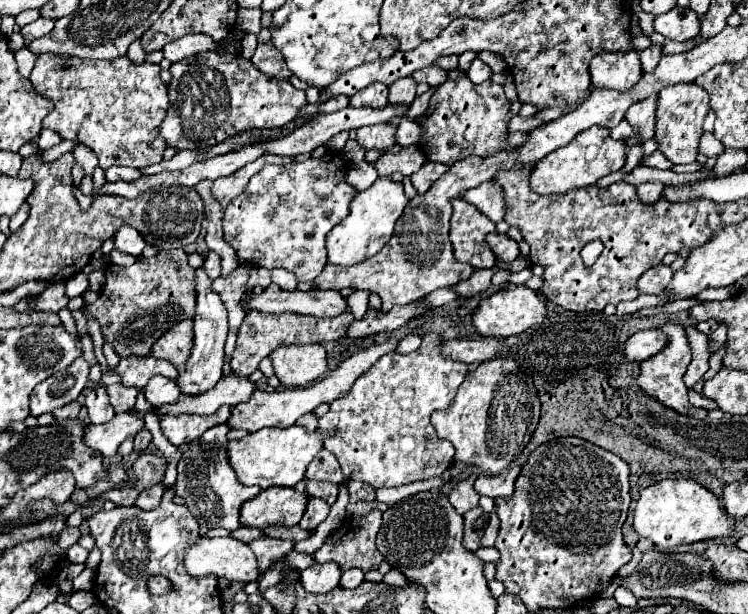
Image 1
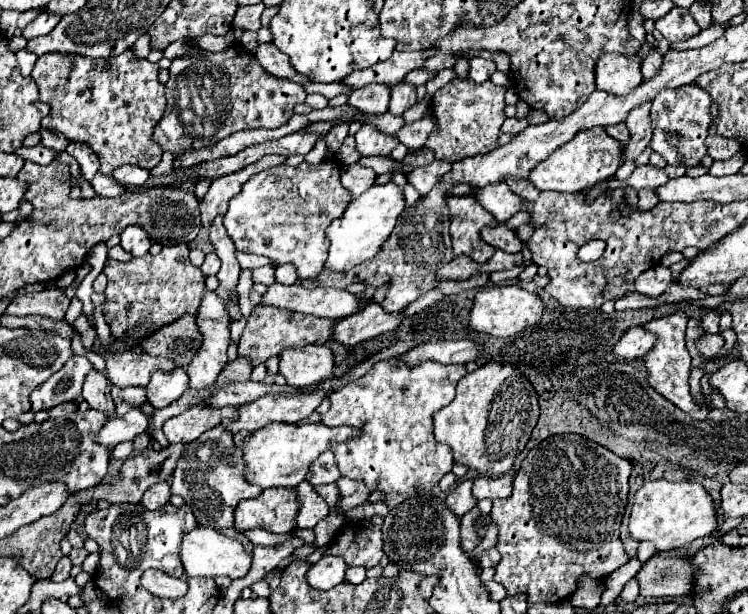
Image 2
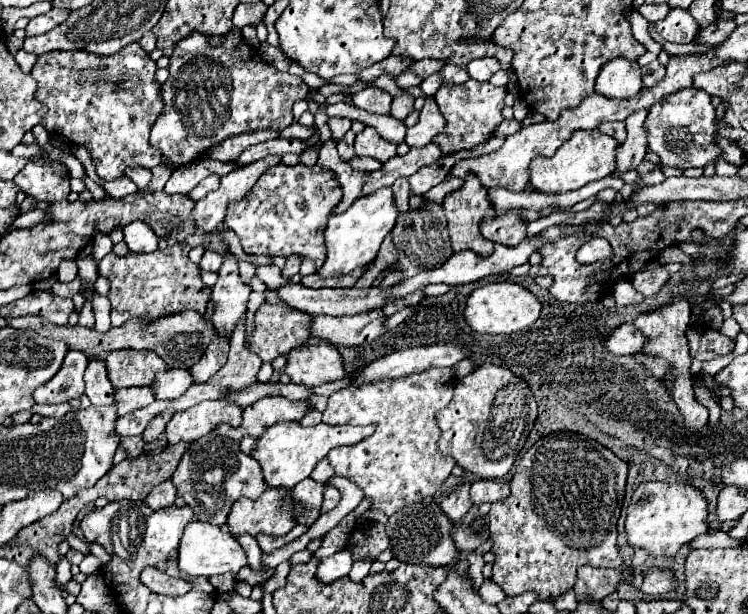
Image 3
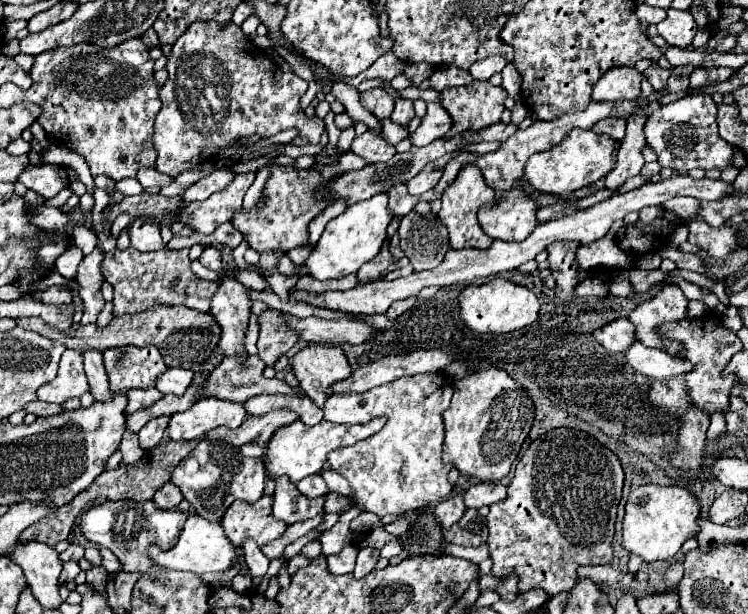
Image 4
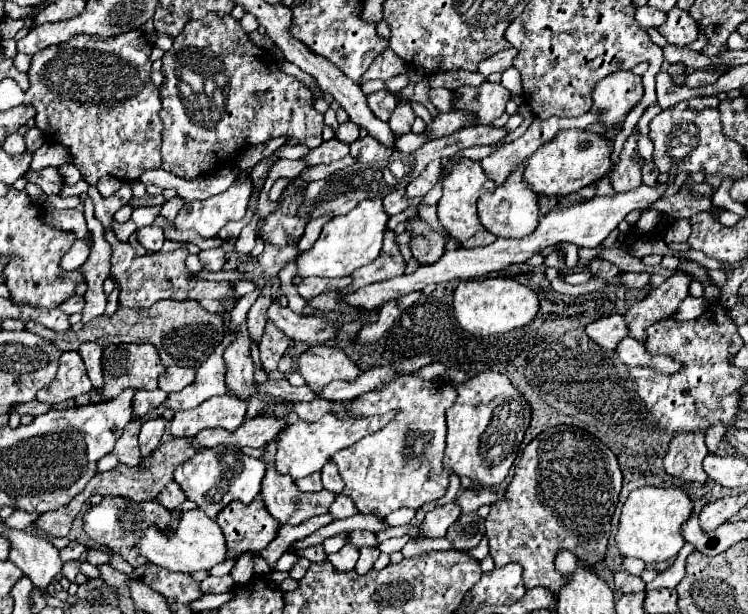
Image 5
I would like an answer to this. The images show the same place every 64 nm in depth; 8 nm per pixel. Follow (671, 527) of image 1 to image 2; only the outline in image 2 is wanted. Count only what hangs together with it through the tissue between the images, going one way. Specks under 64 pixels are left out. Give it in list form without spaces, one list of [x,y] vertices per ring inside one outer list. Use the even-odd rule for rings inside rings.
[[[666,480],[648,482],[634,496],[628,530],[638,542],[652,542],[658,554],[676,550],[700,536],[710,536],[716,530],[712,498],[700,484]]]

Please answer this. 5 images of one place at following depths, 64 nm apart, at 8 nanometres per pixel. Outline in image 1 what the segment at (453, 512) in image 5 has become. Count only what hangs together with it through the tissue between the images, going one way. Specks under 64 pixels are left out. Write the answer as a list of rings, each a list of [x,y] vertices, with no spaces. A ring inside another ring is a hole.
[[[476,474],[464,478],[462,482],[458,482],[452,492],[450,492],[450,504],[456,508],[458,514],[466,514],[468,510],[476,508],[478,506],[478,494],[474,492],[474,480],[476,480]]]

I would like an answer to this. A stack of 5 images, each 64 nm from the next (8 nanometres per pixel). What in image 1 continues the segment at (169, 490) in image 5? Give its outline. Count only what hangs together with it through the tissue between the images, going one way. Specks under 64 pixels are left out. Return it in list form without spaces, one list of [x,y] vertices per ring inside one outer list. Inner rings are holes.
[[[156,484],[152,488],[146,488],[146,490],[140,492],[140,496],[136,500],[136,506],[142,508],[142,510],[154,510],[154,508],[160,506],[164,492],[166,492],[164,484]]]

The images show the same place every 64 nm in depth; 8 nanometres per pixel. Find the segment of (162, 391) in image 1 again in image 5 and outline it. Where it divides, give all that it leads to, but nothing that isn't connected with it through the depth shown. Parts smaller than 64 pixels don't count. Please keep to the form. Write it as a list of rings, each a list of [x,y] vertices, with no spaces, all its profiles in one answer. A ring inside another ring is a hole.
[[[170,366],[166,372],[160,376],[160,390],[172,394],[180,392],[188,384],[196,380],[196,370],[194,368],[182,368],[182,366]]]

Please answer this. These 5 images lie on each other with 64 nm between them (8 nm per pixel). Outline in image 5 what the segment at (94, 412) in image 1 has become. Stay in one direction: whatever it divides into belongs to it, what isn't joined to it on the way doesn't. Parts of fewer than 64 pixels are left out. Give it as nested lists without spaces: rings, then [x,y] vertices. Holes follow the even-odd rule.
[[[86,342],[78,348],[78,354],[82,356],[86,370],[88,370],[88,378],[92,382],[94,388],[102,388],[102,368],[100,368],[100,358],[102,358],[102,346],[94,344],[94,342]]]

